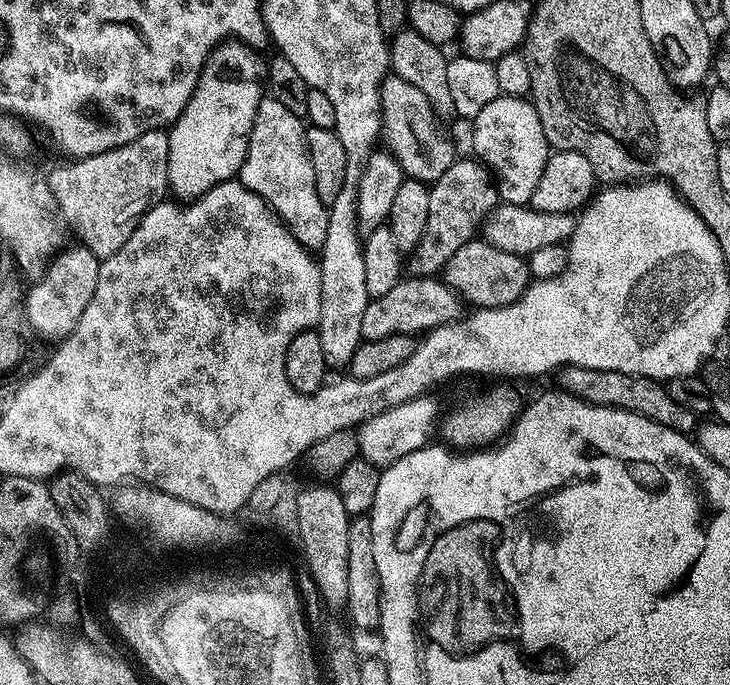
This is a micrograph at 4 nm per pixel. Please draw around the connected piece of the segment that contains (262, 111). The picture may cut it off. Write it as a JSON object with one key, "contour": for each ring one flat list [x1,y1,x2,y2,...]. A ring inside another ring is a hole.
{"contour":[[271,94,265,95,256,111,252,133,248,135,248,153,238,179,272,207,300,244,309,250,318,250,326,242,328,208,318,198,314,166,304,147,305,129,300,124,301,117,292,114]]}

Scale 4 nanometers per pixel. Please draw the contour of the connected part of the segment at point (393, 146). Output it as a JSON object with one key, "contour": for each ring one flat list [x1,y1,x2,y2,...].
{"contour":[[394,74,385,76,382,83,380,83,379,114,383,147,389,155,397,160,398,166,401,167,403,175,407,179,431,182,442,178,442,174,446,174,446,170,450,170,454,159,452,144,440,134,440,130,436,126,438,117,433,112,432,104,426,98,426,94,422,94,422,90,418,90,418,86,410,86,410,82,406,82]]}

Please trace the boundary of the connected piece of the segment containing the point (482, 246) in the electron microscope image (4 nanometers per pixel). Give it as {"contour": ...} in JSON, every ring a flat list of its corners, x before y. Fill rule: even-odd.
{"contour":[[473,238,466,246,458,246,454,258,446,262,442,279,461,301,472,303,473,309,501,308,514,302,528,289,530,277,528,262,525,257,506,254,506,250,498,250,490,246,482,238]]}

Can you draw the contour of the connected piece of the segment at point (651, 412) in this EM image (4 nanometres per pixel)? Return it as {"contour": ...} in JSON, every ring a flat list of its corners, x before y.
{"contour":[[566,364,559,369,559,376,559,391,568,392,587,404,597,404,603,408,617,408,626,410,630,414,645,416,650,418,650,422,658,422,658,426,666,426,675,432,692,434,697,431,697,413,686,410,686,406,678,406,678,402,670,398,667,387,659,380,651,380,645,376,631,376,614,370,594,370,573,364]]}

